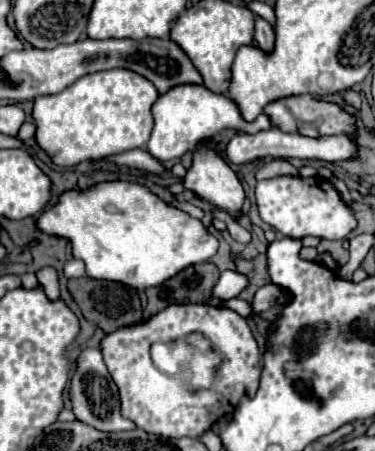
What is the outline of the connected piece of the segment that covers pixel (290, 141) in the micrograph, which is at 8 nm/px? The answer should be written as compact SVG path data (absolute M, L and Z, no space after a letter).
M273 127L269 131L259 131L255 135L235 135L227 147L225 147L225 159L229 163L241 165L241 163L249 163L261 157L275 157L275 159L303 159L303 161L349 161L349 159L357 159L359 157L359 145L347 137L347 135L331 135L331 137L305 137L301 133L283 133L281 129Z

